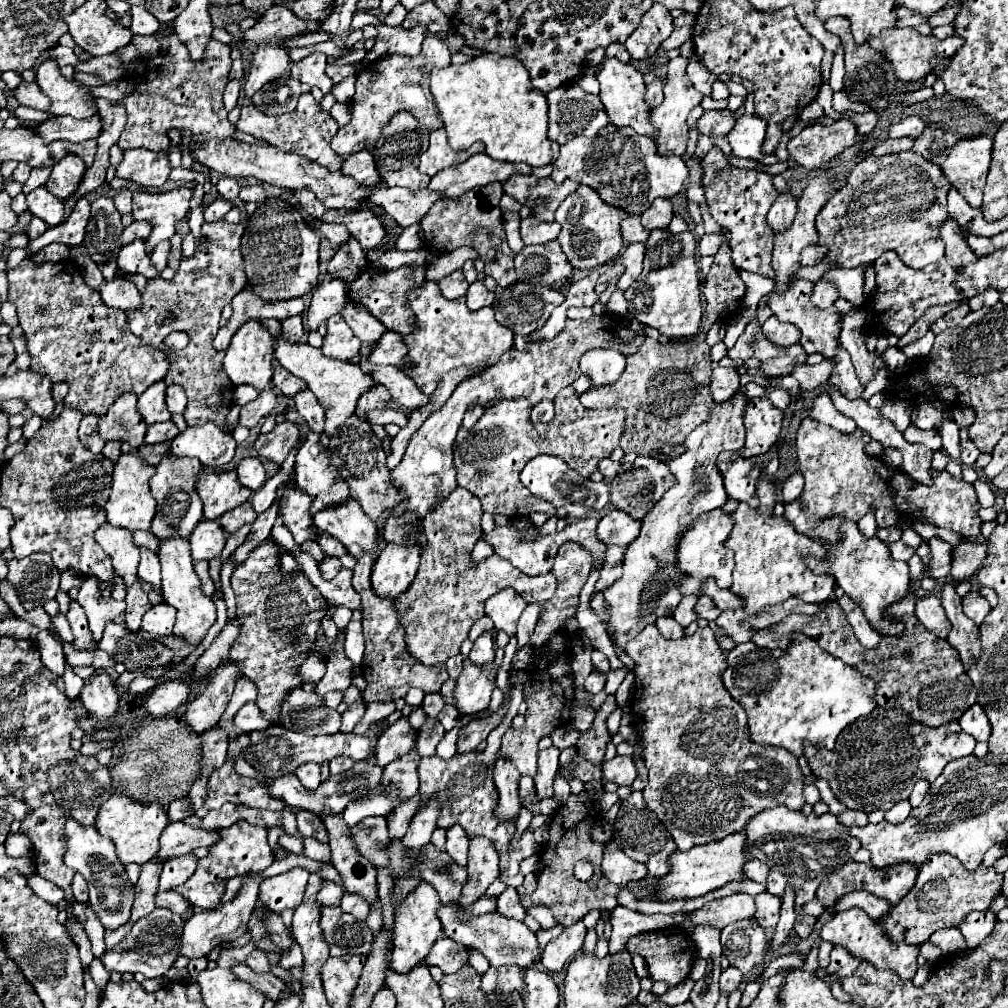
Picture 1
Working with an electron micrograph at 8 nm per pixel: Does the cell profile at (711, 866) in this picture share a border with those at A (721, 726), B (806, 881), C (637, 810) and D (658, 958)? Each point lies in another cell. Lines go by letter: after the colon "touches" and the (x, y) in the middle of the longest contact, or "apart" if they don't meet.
A: touches (710, 842)
B: touches (746, 841)
C: touches (670, 865)
D: apart

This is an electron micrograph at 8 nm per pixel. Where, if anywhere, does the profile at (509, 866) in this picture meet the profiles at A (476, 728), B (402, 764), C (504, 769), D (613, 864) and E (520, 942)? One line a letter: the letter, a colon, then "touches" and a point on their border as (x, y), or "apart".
A: touches (494, 728)
B: touches (418, 775)
C: touches (498, 794)
D: apart
E: apart

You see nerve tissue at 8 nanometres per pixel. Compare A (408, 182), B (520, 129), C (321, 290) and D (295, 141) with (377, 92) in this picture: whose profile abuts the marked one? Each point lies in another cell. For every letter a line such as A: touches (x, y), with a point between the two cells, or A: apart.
A: touches (396, 115)
B: touches (431, 95)
C: apart
D: touches (332, 147)

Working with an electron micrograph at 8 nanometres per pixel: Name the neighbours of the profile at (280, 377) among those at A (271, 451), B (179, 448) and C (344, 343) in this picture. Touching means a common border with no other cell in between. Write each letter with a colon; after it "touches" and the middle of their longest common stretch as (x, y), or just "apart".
A: apart
B: apart
C: apart

